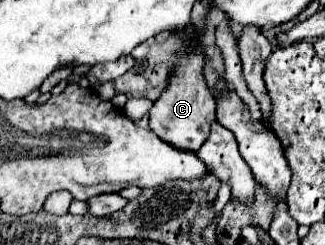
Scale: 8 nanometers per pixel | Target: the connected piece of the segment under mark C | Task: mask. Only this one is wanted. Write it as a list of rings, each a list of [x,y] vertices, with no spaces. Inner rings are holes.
[[[200,51],[186,55],[180,59],[178,69],[172,73],[168,87],[162,91],[160,99],[150,109],[150,129],[168,145],[184,151],[198,151],[208,137],[210,125],[216,121],[216,101],[212,91],[206,87],[204,81],[204,57]]]

